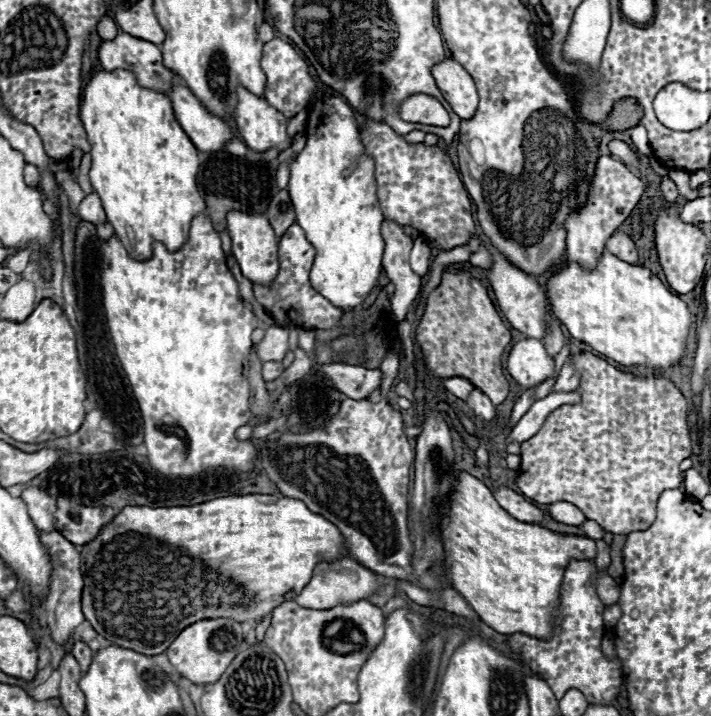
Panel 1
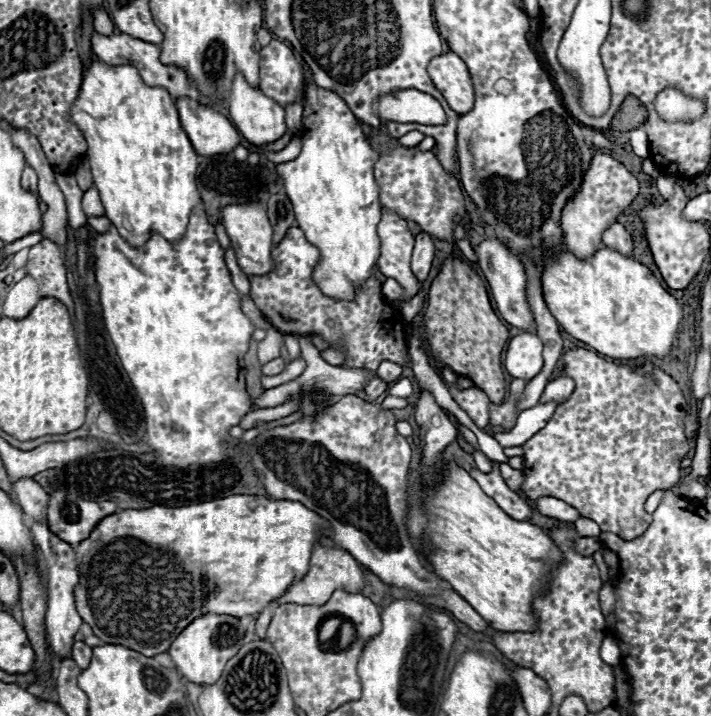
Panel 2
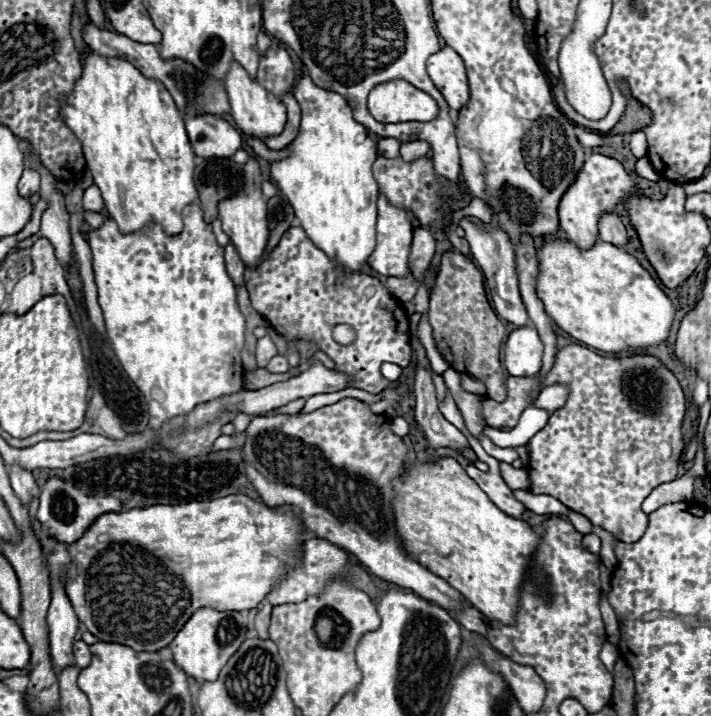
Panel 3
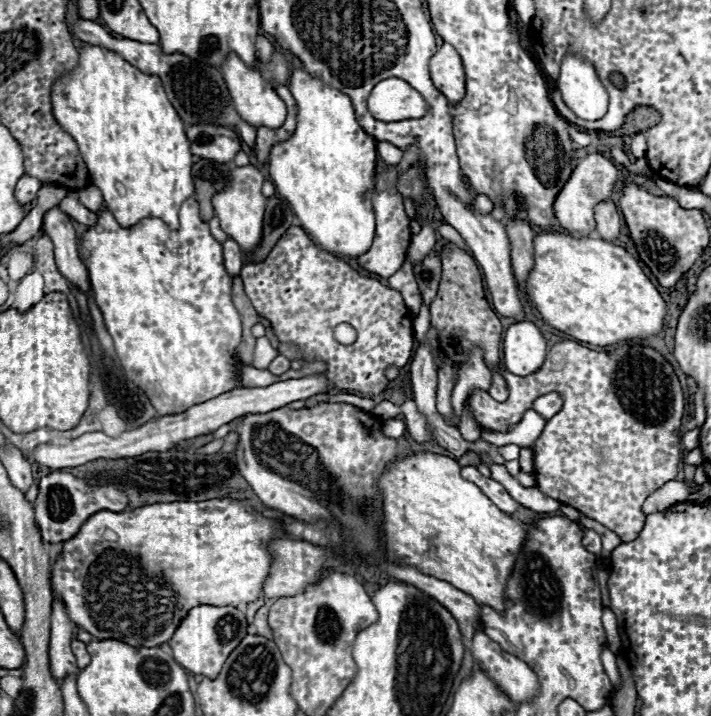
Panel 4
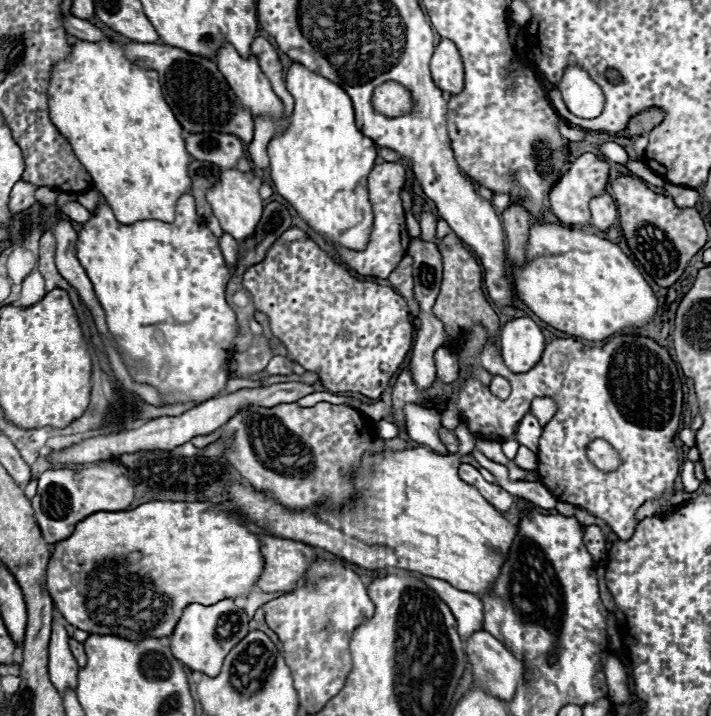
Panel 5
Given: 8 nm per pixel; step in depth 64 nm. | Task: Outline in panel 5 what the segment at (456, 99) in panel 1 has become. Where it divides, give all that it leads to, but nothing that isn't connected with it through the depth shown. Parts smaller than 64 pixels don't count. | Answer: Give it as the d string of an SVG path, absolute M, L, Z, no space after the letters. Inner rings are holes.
M442 38L440 44L434 48L432 60L430 60L432 78L436 80L436 86L446 94L456 94L464 86L464 68L462 58L456 48L456 44L448 38Z

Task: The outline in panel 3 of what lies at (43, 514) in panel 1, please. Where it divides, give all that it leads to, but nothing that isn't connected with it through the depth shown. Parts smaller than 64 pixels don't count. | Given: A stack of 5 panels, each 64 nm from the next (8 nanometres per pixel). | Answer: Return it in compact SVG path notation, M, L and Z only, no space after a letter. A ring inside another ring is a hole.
M18 464L6 466L6 470L8 470L8 476L10 476L10 482L12 482L14 492L16 492L16 494L20 496L20 500L22 500L22 502L28 506L30 498L40 494L40 488L38 488L38 484L34 482L32 472L30 472L30 470L20 468Z

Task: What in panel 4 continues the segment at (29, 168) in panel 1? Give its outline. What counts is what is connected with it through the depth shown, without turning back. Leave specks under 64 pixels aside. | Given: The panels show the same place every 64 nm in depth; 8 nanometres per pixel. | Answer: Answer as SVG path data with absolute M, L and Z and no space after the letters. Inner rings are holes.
M22 176L16 184L16 190L14 190L14 198L20 206L26 206L30 204L34 198L36 198L36 192L40 190L40 182L38 180L32 180L30 176Z

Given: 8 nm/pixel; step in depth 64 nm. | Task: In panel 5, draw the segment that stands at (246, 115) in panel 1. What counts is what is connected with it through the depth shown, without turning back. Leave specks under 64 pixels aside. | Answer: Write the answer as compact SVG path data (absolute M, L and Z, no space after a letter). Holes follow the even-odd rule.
M224 42L216 52L216 64L252 116L282 116L282 104L260 70L256 56L242 58L232 44Z

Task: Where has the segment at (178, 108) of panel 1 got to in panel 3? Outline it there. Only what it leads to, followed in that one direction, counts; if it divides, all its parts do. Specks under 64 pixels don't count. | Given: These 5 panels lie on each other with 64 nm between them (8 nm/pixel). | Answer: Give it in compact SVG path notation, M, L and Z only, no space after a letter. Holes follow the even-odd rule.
M186 116L184 120L196 156L230 158L236 150L242 148L242 134L226 120L220 120L216 116Z

